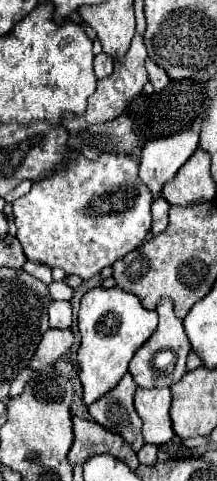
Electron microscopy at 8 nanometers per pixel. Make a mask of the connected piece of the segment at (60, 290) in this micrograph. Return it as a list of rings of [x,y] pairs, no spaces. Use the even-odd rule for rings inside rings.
[[[54,281],[50,285],[50,293],[52,293],[52,299],[70,299],[72,297],[72,287],[68,287],[64,281]]]

